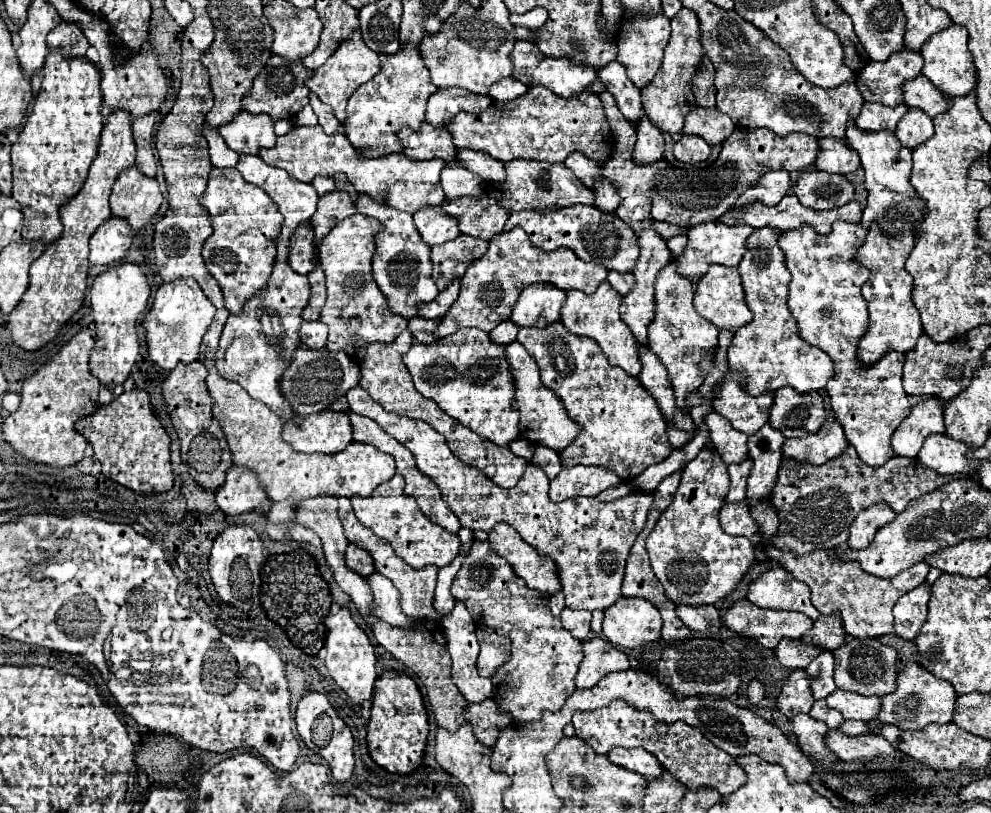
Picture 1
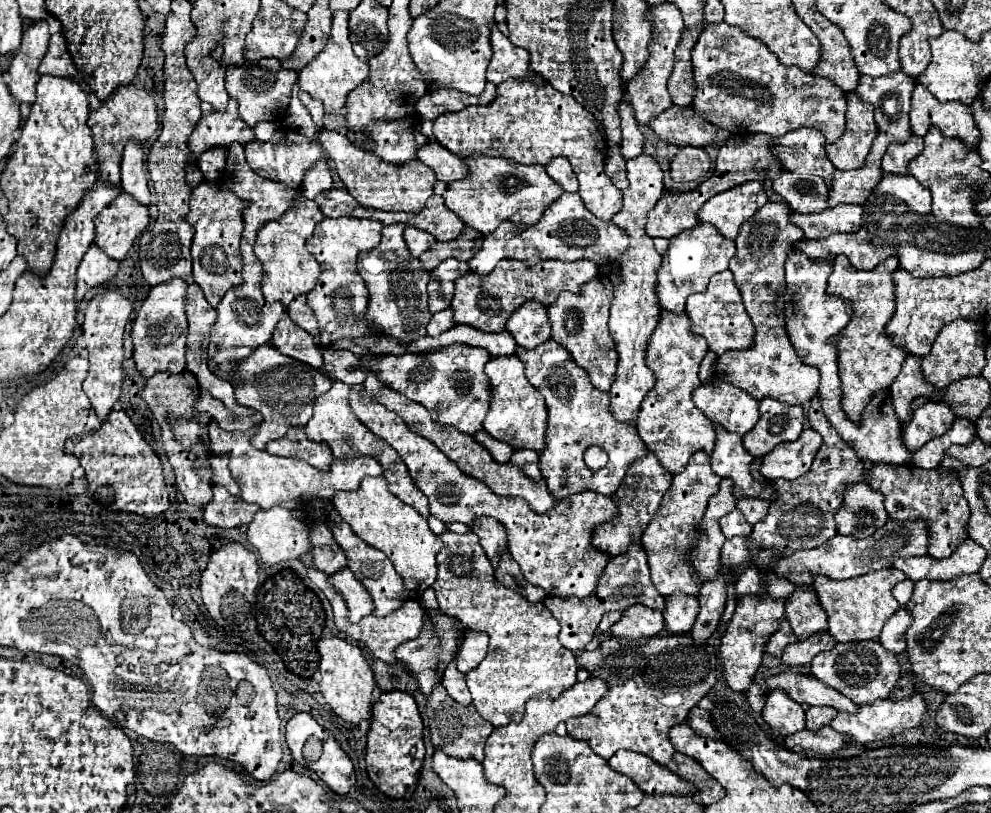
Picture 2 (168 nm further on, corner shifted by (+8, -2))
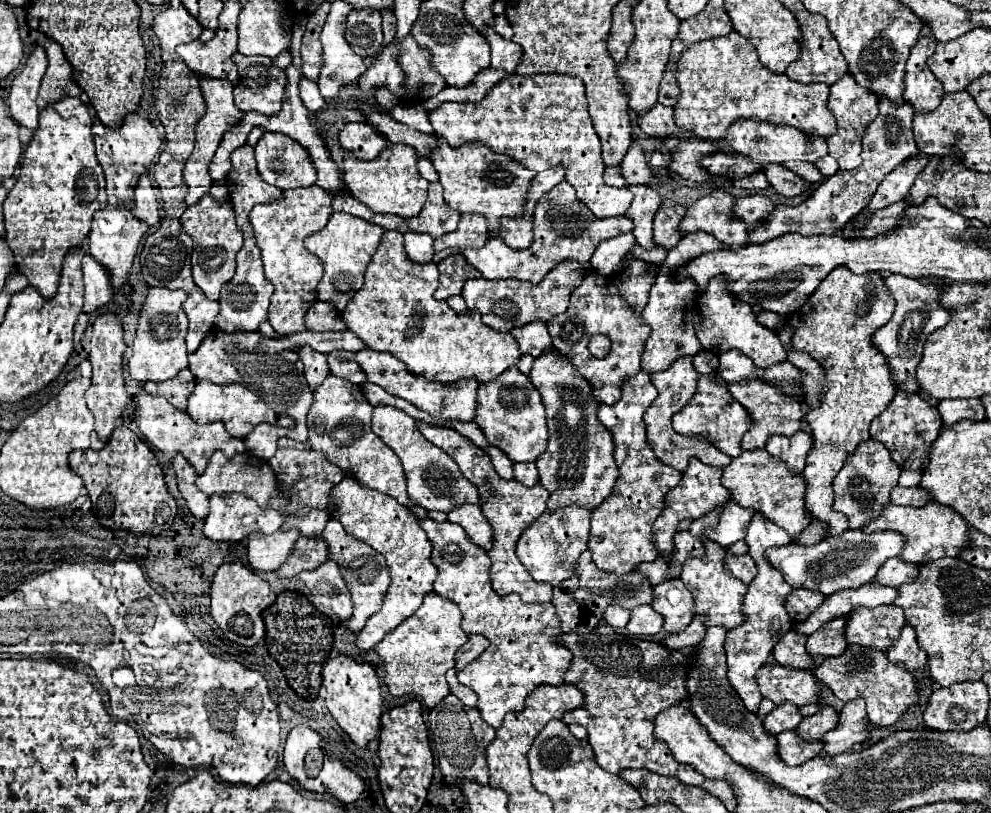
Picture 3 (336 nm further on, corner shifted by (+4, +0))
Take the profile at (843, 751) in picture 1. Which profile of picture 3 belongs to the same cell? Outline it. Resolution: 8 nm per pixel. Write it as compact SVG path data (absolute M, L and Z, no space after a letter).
M794 731L778 733L776 743L778 743L778 757L786 765L802 765L822 751L820 741L802 741Z

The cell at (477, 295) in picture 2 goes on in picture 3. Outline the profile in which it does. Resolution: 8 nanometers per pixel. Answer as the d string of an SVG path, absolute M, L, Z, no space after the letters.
M574 261L558 263L538 285L530 285L526 281L514 279L470 279L462 289L462 297L468 309L478 309L482 313L482 321L498 331L510 331L516 327L524 327L532 321L548 321L550 317L564 313L568 309L568 301L572 291L582 283L586 275L586 267Z

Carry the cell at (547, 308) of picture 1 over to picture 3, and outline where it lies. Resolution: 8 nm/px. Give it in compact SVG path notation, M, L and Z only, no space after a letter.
M534 321L534 325L524 325L522 329L512 329L510 333L518 341L522 353L540 357L542 353L550 351L550 335L548 335L546 323Z

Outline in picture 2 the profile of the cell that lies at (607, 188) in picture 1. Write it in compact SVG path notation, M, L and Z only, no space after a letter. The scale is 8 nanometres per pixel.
M506 79L498 85L498 97L484 107L466 107L456 113L442 113L434 119L434 139L458 157L488 155L506 157L516 163L548 165L552 157L568 157L580 181L578 195L588 211L610 221L622 209L622 191L604 173L608 141L596 117L574 97L562 95L552 85L538 87L530 79Z

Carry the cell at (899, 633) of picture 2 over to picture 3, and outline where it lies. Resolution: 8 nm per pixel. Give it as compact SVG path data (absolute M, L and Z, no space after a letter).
M910 625L902 627L900 639L894 643L894 647L890 647L886 655L892 663L902 663L910 673L922 673L928 663L928 655L916 643L916 633L910 629Z

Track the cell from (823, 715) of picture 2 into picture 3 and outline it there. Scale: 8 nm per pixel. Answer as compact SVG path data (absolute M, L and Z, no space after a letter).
M822 705L818 713L804 717L800 721L800 725L796 727L796 735L804 741L820 741L824 737L824 733L834 729L836 723L838 723L836 709L830 705Z

